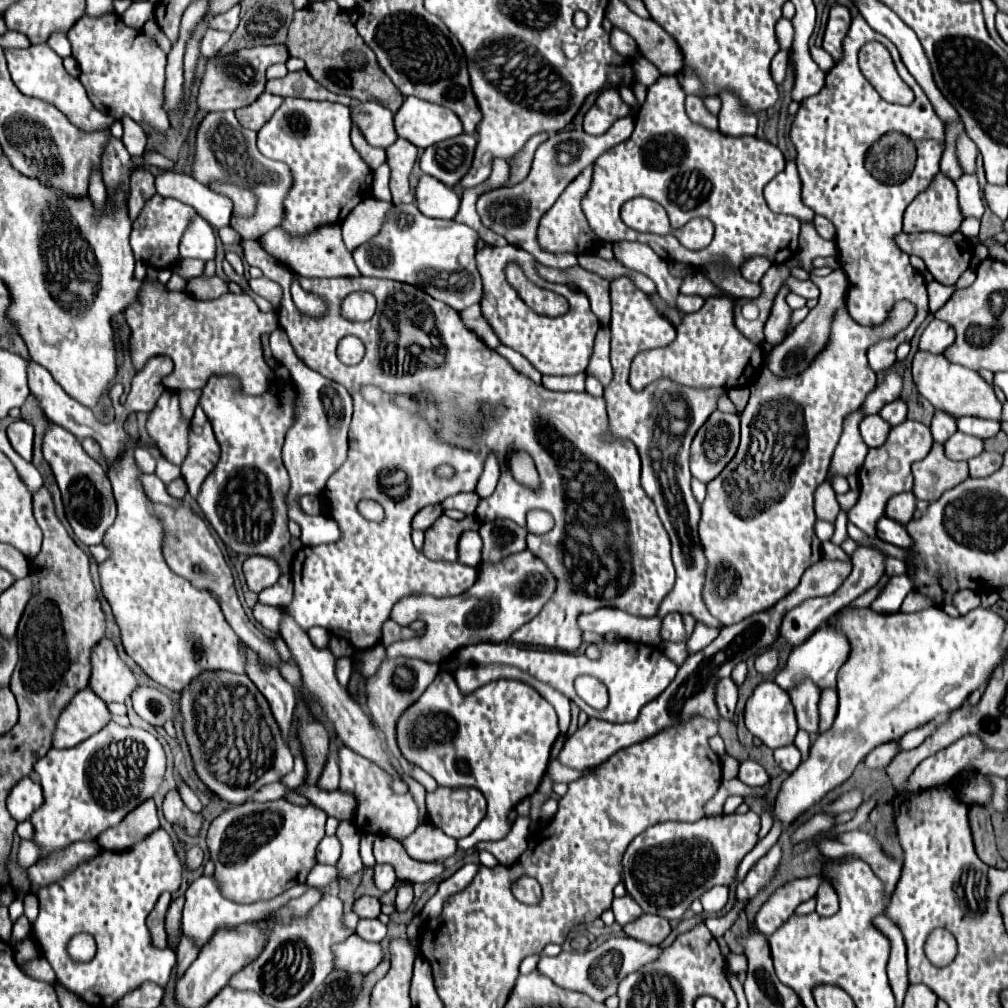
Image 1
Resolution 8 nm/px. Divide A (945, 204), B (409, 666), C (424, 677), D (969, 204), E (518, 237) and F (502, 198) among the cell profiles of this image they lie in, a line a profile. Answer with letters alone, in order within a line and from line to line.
A
B C
D
E F

